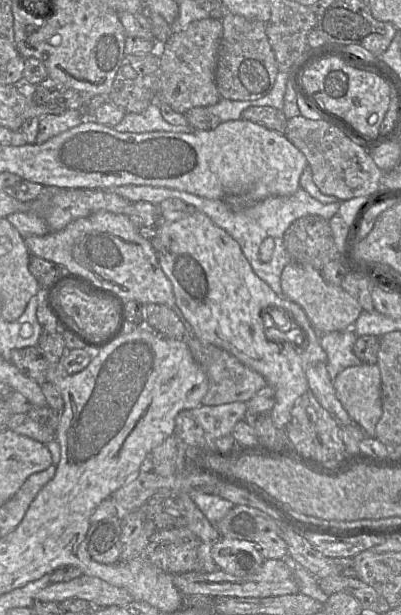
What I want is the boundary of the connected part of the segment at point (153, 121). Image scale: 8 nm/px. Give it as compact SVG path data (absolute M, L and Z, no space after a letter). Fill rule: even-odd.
M157 102L151 103L141 113L126 113L122 121L113 127L118 132L146 133L154 131L193 133L190 125L172 125L164 120Z

